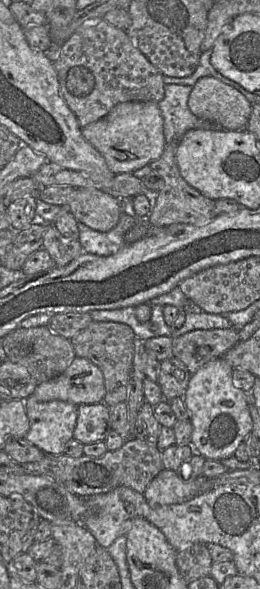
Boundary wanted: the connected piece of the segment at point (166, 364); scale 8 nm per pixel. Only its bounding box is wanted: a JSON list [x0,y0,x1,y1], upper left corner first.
[157,356,191,402]

